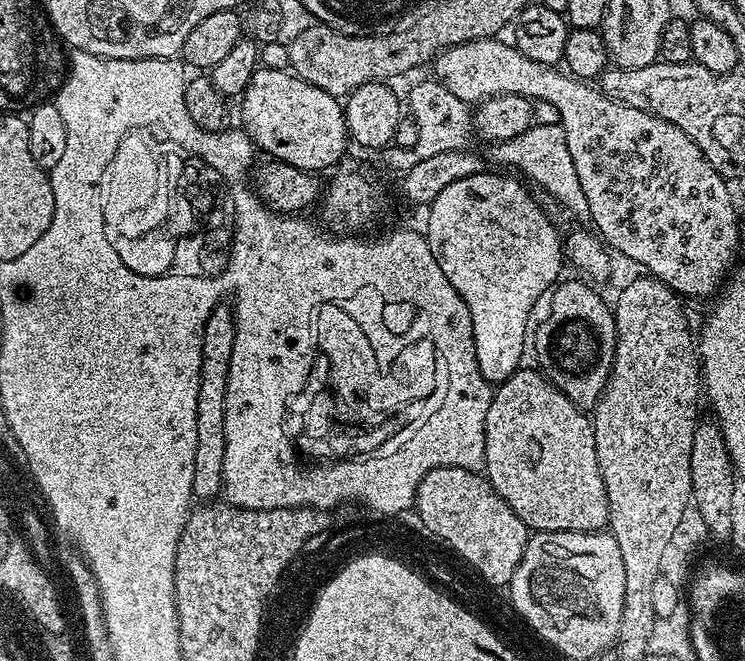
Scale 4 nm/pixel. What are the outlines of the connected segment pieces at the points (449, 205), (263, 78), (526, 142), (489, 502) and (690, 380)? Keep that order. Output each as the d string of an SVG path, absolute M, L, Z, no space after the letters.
M489 170L472 177L459 178L446 186L426 208L426 239L430 254L434 254L434 262L438 262L450 286L458 290L462 302L466 302L466 310L470 310L478 370L482 370L482 378L486 378L493 386L503 383L521 367L524 339L530 336L528 319L532 316L532 307L539 302L544 291L547 293L561 279L560 271L566 267L562 232L560 234L548 221L539 202L528 193L529 185L523 179L512 174L504 175L508 176L499 176L495 170Z
M257 67L239 104L239 119L245 120L248 137L265 157L288 163L298 170L324 174L327 168L335 169L337 167L335 164L343 158L344 151L350 148L350 137L341 101L326 94L326 90L318 90L318 86L310 86L310 82L306 82L291 71Z
M533 123L531 128L518 134L518 138L499 141L493 148L496 148L490 153L493 161L496 159L498 163L508 167L505 169L515 170L525 181L533 185L536 183L542 191L549 192L566 211L573 212L578 219L591 221L590 206L586 206L586 194L582 194L582 182L578 182L578 170L574 170L574 158L570 158L570 146L566 146L566 130L561 124Z
M462 467L435 468L422 478L418 495L417 506L428 528L450 540L488 580L504 582L508 578L530 529L481 473Z
M641 277L628 283L619 294L616 304L614 302L613 316L615 318L616 330L615 358L603 394L593 407L591 419L595 436L596 456L608 498L609 516L607 527L611 536L618 542L624 561L624 572L626 572L625 592L628 596L634 594L635 586L643 587L646 579L656 572L656 560L660 560L660 552L656 552L656 544L664 544L664 540L703 540L706 542L709 535L707 526L705 526L700 514L695 510L689 510L692 504L690 454L693 453L694 430L700 420L700 414L698 414L698 396L700 395L701 397L702 394L702 374L699 370L699 359L694 334L690 332L688 320L681 306L683 304L681 297L677 296L671 288L668 288L655 277Z

